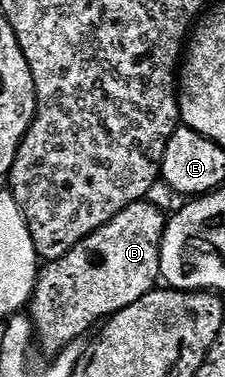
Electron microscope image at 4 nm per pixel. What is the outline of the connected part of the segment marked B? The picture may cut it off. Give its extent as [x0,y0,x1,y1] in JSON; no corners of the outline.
[29,199,165,355]

